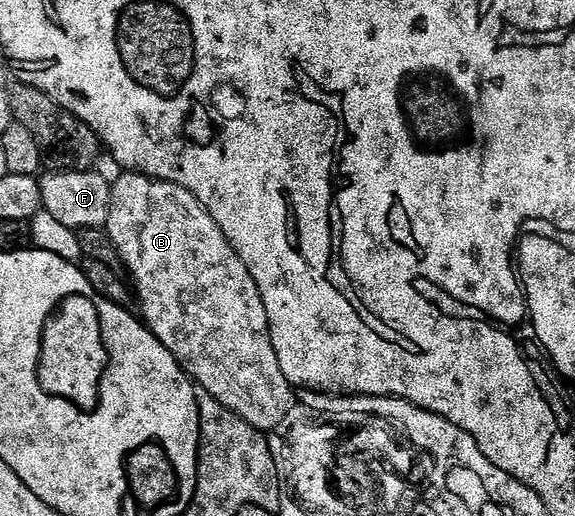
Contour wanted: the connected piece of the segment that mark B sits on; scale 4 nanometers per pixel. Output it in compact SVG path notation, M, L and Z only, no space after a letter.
M126 171L121 175L123 177L118 182L115 180L110 190L110 213L106 217L104 229L105 232L110 232L111 243L114 244L115 251L122 256L122 261L126 264L127 271L130 272L131 278L129 277L129 280L132 282L136 301L138 297L139 303L142 304L141 320L146 328L154 332L156 339L160 339L163 347L178 360L178 364L182 366L183 370L193 380L194 377L198 380L197 388L201 392L212 395L221 405L228 407L228 411L240 415L240 419L244 419L252 427L263 431L271 431L270 429L276 428L285 419L286 412L289 411L290 404L294 401L295 390L290 382L284 379L280 367L274 362L276 353L270 343L270 324L264 311L264 303L260 299L260 291L256 287L252 275L244 267L244 263L236 255L236 251L230 246L226 236L220 231L218 224L211 219L208 211L187 189L167 181L155 181L153 177L143 177L141 173L133 171Z

